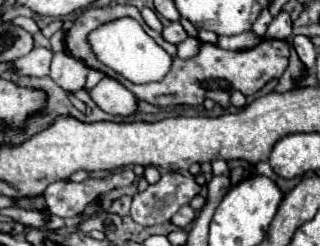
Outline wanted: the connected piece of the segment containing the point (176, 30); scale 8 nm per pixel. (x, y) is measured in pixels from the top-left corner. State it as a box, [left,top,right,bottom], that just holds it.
[162,21,186,45]

